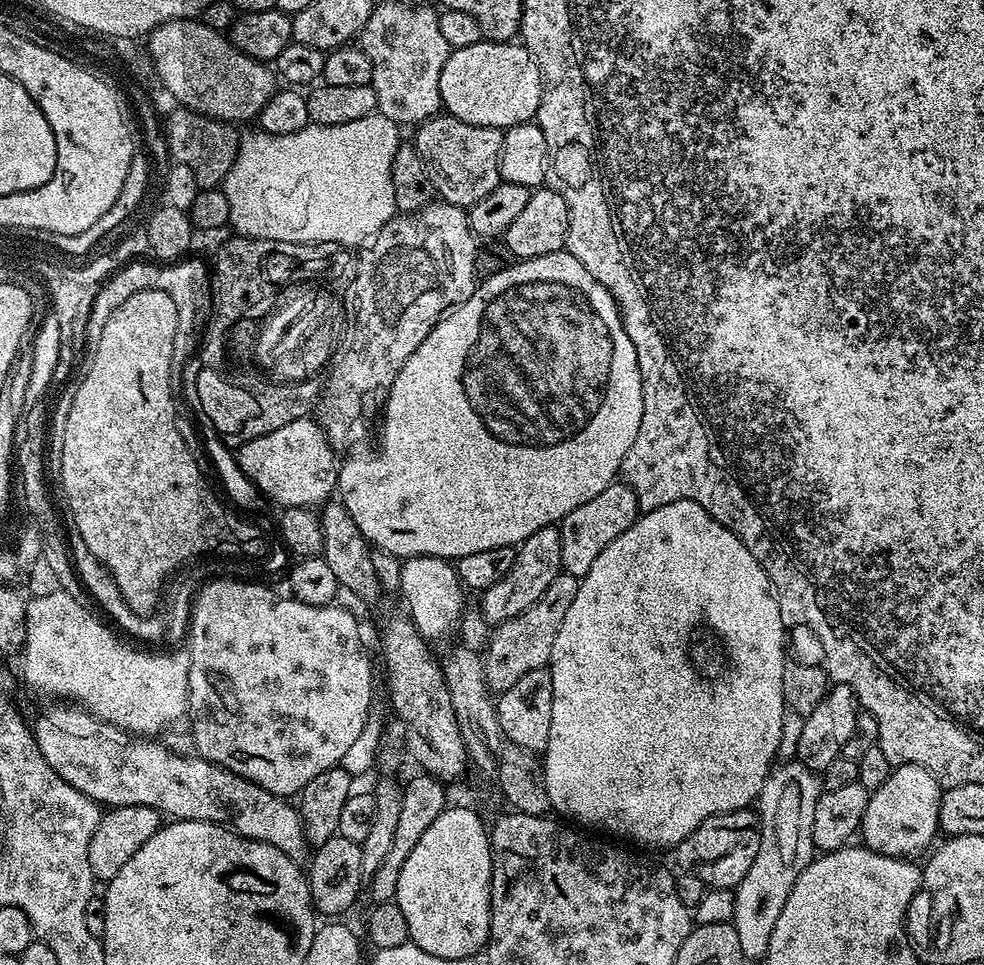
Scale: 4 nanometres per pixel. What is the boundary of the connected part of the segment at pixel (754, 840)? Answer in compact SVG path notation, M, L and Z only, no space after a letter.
M739 808L737 812L727 812L721 816L712 816L698 830L694 830L684 841L676 845L674 855L683 871L702 878L709 889L735 889L746 878L746 870L758 858L760 845L760 817L748 808Z

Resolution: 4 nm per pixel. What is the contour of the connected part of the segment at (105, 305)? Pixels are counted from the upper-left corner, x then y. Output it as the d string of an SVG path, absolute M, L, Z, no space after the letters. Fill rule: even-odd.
M181 258L175 262L129 262L113 272L96 290L91 310L88 311L86 322L85 342L89 349L98 346L98 338L102 334L102 326L134 294L142 290L162 290L162 294L170 294L170 302L174 302L177 317L192 316L192 324L200 328L204 319L210 316L214 305L212 302L212 285L210 283L210 272L200 260L193 258Z

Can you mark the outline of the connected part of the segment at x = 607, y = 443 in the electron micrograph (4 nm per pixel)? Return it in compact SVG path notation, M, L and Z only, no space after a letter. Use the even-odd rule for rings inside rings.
M561 250L554 254L542 254L538 258L516 260L506 270L498 270L498 274L483 277L470 294L470 298L466 298L466 302L456 305L451 312L445 314L432 327L430 334L426 334L422 346L418 346L418 350L414 350L414 354L410 354L410 358L394 378L392 388L388 391L388 399L382 408L382 420L383 416L384 433L380 436L380 449L365 462L364 472L356 472L356 464L352 460L346 461L345 464L343 461L339 465L339 503L343 504L345 510L350 514L350 518L354 518L354 522L360 533L364 535L364 539L379 551L388 552L397 558L437 556L443 560L455 562L461 560L466 554L478 554L478 550L494 550L498 546L510 548L523 544L524 540L530 538L530 534L534 534L539 528L551 528L559 525L560 521L566 518L566 514L570 514L570 510L578 510L578 506L582 506L582 502L590 502L590 498L602 494L602 490L606 490L606 486L610 486L620 476L622 458L626 458L626 450L630 450L630 446L634 446L634 438L638 438L638 426L642 426L642 374L638 370L638 354L634 350L634 342L630 342L630 334L626 334L624 323L620 317L620 308L616 305L616 300L610 294L610 290L606 290L606 286L602 286L602 282L598 282L594 278L594 274L590 274L590 270L586 270L586 266L582 266L582 262L578 262L578 258L574 258L566 250Z

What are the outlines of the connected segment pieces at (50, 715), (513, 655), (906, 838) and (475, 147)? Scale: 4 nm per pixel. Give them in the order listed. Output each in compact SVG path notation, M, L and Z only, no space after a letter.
M52 702L49 708L44 708L31 721L32 734L36 738L38 750L42 750L42 758L50 762L54 771L74 790L86 794L91 800L101 806L121 808L145 804L157 808L165 817L178 820L201 820L211 824L223 824L239 836L251 840L261 840L286 854L291 860L304 862L309 859L309 842L304 833L302 818L295 807L292 808L283 796L275 796L270 790L242 778L217 764L211 764L199 754L183 756L164 744L159 744L156 738L147 735L129 734L116 725L108 724L104 718L93 714L87 707L69 706L64 702Z
M561 574L550 582L550 590L546 590L534 606L491 629L482 652L484 677L489 689L503 690L514 686L522 674L530 674L530 670L538 670L551 661L554 638L558 638L558 630L562 630L562 618L566 618L566 610L570 610L570 602L574 602L579 585L577 577Z
M901 764L893 767L886 782L882 782L882 786L869 795L859 830L859 835L864 836L863 847L899 860L923 857L933 847L932 839L940 832L941 795L940 781L922 765Z
M447 114L431 116L429 120L419 121L415 125L416 140L414 147L426 166L426 174L430 174L435 195L445 204L453 204L465 210L471 208L474 202L486 198L494 186L501 184L500 179L500 155L502 154L502 142L504 132L490 126L470 126L458 118Z

